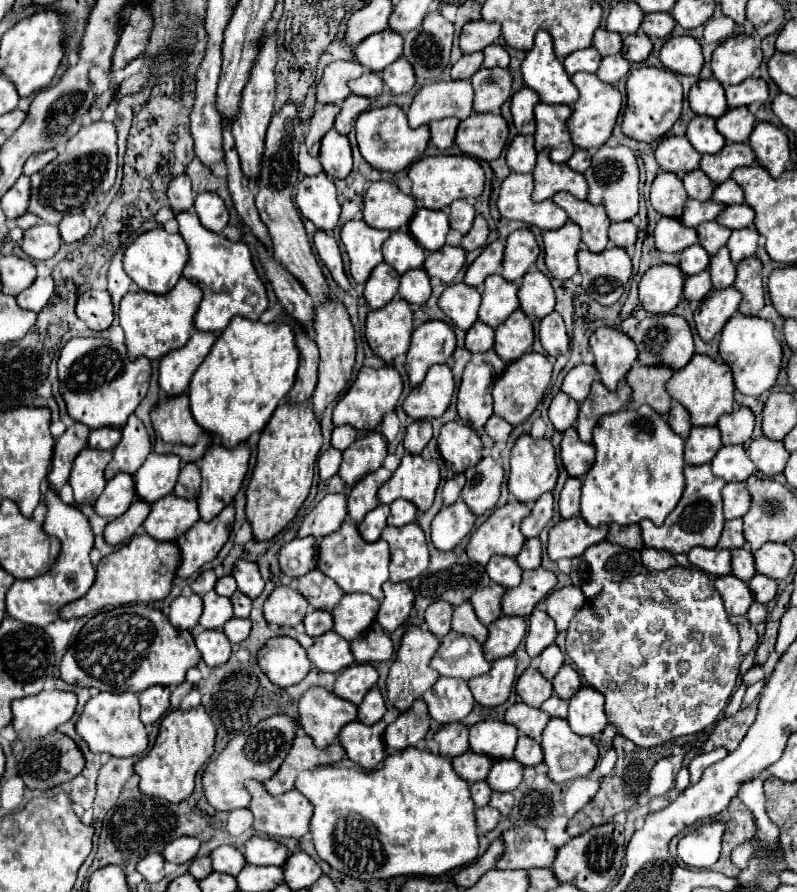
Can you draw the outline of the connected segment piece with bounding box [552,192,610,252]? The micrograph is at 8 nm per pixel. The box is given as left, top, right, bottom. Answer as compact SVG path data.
M558 192L552 200L568 214L574 224L580 226L582 242L590 252L602 252L608 246L610 220L604 208L592 206L588 200L574 200L568 192Z

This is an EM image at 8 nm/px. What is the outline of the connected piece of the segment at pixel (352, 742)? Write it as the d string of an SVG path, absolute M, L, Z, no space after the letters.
M384 720L372 726L350 722L340 730L338 740L352 762L360 764L364 770L374 770L386 758L386 746L382 740L384 730L386 730Z

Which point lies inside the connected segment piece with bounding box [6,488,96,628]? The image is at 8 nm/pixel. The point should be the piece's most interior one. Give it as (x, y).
(36, 601)

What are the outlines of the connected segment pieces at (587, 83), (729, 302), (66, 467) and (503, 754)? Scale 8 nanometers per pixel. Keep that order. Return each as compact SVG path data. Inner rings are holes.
M576 72L576 74L570 76L570 80L578 88L580 98L572 106L572 116L568 118L568 132L570 132L570 138L572 138L576 148L584 148L584 150L594 152L612 134L612 128L616 124L616 118L618 118L618 112L620 112L620 106L622 106L622 96L620 96L616 86L602 82L596 74Z
M734 288L712 290L694 312L698 336L706 342L716 338L716 334L724 328L730 316L738 312L738 304L740 304L740 294Z
M74 422L54 444L54 456L52 456L52 472L48 474L48 484L58 492L62 484L68 482L70 476L70 468L74 458L78 456L78 452L88 444L88 434L90 430L80 424Z
M482 720L470 728L470 750L476 754L486 754L492 760L498 758L512 758L514 746L516 746L518 730L512 724L498 722L498 720Z

